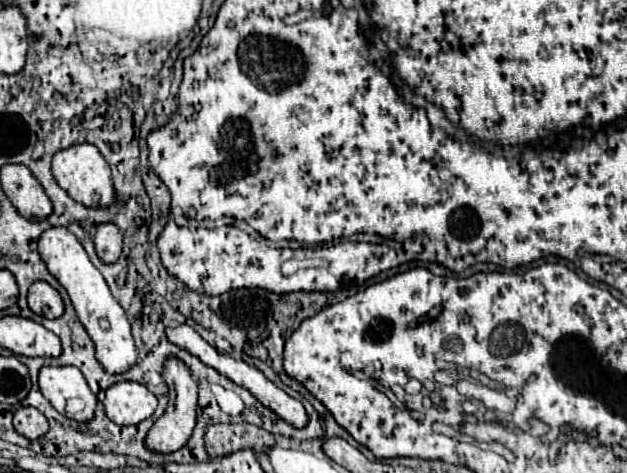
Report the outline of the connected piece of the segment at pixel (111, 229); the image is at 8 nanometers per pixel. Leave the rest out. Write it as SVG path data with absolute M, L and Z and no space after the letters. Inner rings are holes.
M112 222L100 224L96 228L94 244L96 244L98 256L106 264L114 264L118 260L120 252L122 252L122 230L116 224L112 224Z

